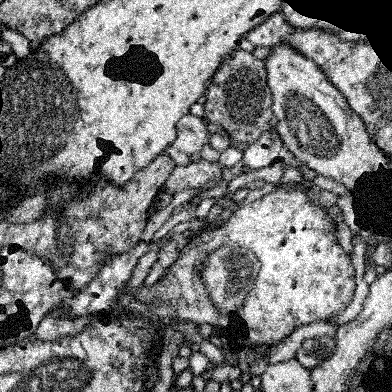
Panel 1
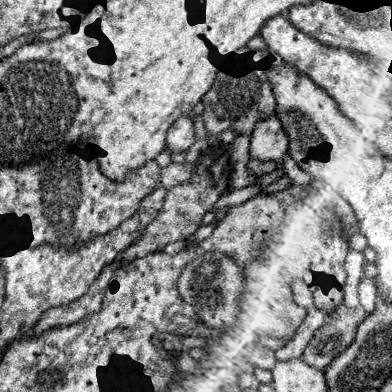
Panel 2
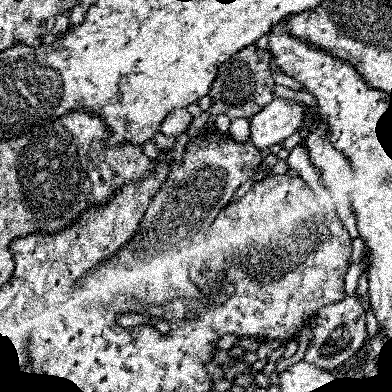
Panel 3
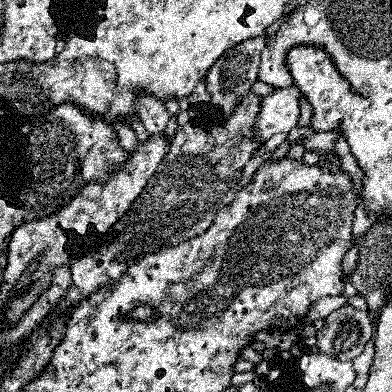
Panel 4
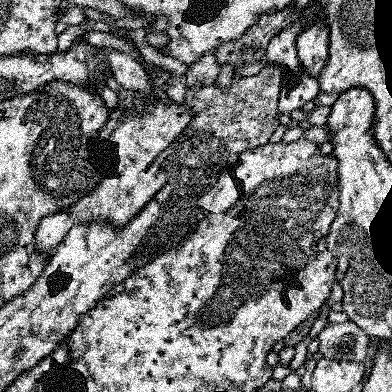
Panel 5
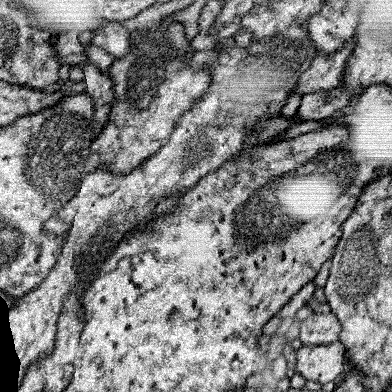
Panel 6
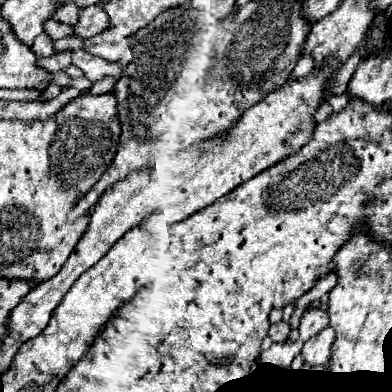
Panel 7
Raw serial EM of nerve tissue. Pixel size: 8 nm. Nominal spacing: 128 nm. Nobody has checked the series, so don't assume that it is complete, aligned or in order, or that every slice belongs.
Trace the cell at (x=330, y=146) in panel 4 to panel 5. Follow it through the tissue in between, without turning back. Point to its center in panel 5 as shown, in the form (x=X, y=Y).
(x=318, y=136)

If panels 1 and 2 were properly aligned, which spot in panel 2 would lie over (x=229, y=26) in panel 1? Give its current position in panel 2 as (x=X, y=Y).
(x=226, y=26)

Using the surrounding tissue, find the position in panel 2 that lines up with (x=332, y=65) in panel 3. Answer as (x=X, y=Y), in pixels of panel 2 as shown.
(x=335, y=65)

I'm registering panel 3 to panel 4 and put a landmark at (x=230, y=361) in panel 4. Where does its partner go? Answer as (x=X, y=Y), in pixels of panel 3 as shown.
(x=222, y=370)

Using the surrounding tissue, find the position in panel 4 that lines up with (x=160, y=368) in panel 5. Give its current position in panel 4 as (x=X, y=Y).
(x=158, y=356)

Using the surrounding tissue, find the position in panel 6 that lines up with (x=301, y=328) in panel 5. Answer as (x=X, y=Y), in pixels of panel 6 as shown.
(x=286, y=312)

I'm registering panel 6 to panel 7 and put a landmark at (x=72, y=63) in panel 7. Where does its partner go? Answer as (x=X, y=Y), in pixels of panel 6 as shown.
(x=70, y=59)

